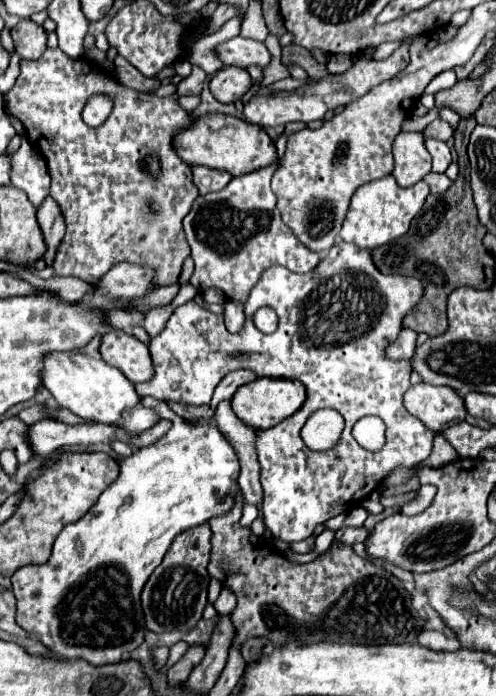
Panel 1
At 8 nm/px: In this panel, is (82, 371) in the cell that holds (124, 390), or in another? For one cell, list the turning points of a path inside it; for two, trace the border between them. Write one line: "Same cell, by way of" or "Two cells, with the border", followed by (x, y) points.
Same cell, by way of (103, 375)

